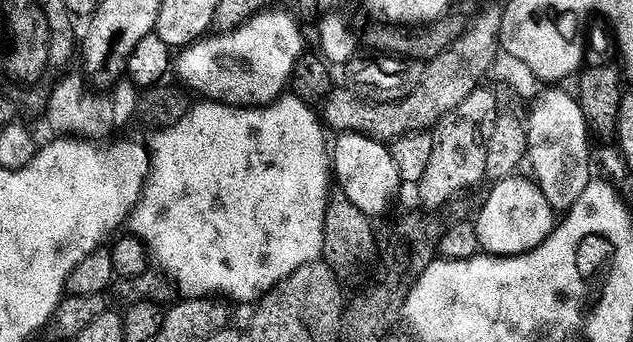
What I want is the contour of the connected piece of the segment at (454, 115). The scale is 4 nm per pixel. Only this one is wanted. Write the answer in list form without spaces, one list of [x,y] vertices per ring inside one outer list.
[[[478,91],[459,105],[450,115],[444,116],[433,128],[434,151],[430,167],[423,175],[422,197],[426,205],[440,205],[462,187],[474,183],[484,170],[488,157],[488,141],[494,131],[498,111],[498,91]]]

